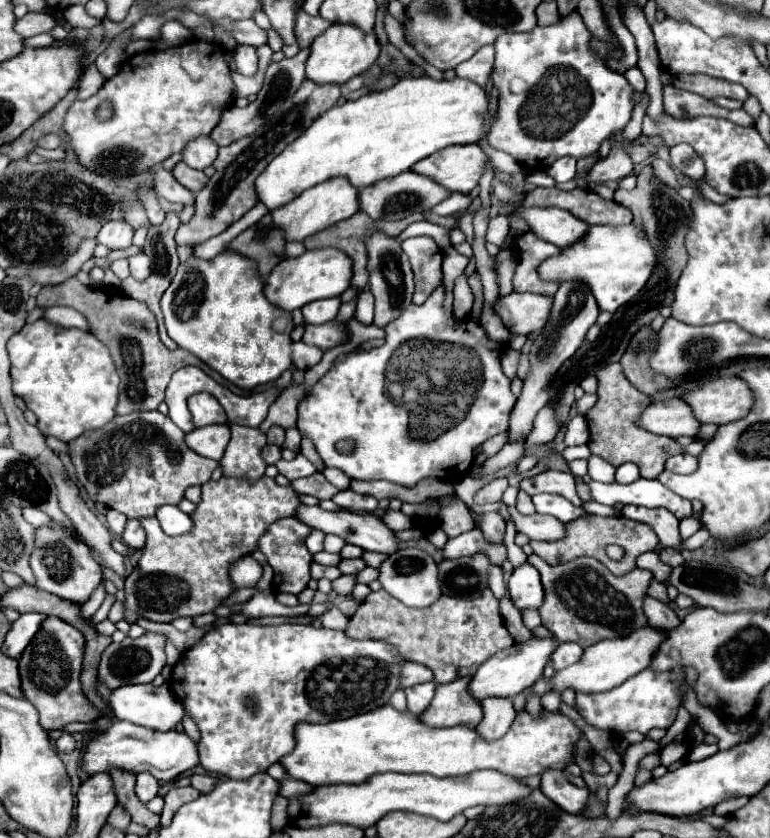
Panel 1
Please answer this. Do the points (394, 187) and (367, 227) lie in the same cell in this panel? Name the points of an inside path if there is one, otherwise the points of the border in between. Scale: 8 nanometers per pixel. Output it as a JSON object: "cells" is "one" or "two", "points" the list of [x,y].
{"cells":"two","points":[[359,212],[366,213],[374,221],[397,221],[407,216],[413,216],[414,213],[423,214]]}

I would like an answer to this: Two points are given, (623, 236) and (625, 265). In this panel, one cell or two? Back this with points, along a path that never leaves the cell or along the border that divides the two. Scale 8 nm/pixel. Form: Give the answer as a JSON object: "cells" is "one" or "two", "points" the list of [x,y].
{"cells":"one","points":[[631,251]]}

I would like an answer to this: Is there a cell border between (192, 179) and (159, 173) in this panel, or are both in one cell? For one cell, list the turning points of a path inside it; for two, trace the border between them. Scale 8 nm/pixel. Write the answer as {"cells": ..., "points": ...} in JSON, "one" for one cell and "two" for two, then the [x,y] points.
{"cells":"two","points":[[171,171],[178,183],[181,183],[186,189],[195,194]]}

